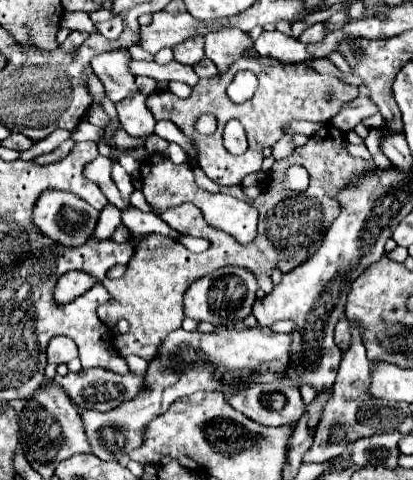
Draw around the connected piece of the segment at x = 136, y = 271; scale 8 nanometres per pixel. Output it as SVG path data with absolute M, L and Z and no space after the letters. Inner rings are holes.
M325 125L315 135L311 135L303 147L297 147L289 157L275 161L273 181L269 189L263 191L252 202L253 207L259 211L259 231L257 231L257 237L247 245L241 245L231 235L215 227L209 227L201 211L197 211L197 207L191 207L191 205L167 209L161 215L161 219L171 227L175 227L181 235L209 239L211 247L205 253L191 253L179 241L173 241L171 237L163 237L163 235L153 235L153 233L133 239L135 251L127 263L125 275L105 285L113 301L97 309L99 319L105 325L115 325L121 317L127 319L131 325L131 329L125 335L117 335L113 339L117 353L121 357L139 355L147 361L153 359L153 355L161 349L165 335L181 327L185 319L183 297L187 287L195 279L225 265L247 267L255 275L271 275L273 267L279 267L283 273L287 273L299 263L303 263L309 255L313 255L313 251L321 243L325 227L329 227L331 221L339 215L337 191L349 185L357 173L365 171L367 167L375 167L371 161L351 157L345 147L347 147L347 139L343 131L339 131L333 125ZM291 165L301 165L305 169L311 169L309 173L311 185L303 193L289 193L281 189L281 177L285 175L285 169Z

